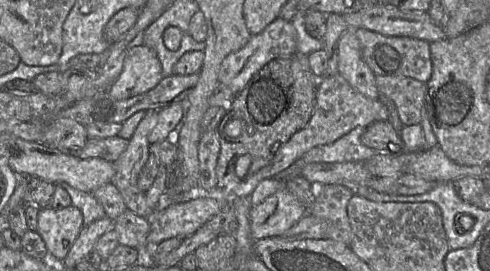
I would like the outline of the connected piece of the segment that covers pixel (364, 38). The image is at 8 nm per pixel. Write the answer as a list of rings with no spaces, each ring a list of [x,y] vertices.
[[[368,29],[353,30],[360,43],[364,62],[375,75],[410,77],[427,82],[432,74],[430,43],[411,37],[386,36]]]

